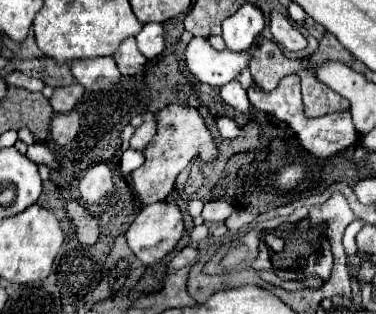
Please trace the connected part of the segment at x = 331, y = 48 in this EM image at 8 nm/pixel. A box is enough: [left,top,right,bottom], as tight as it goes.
[310,34,352,62]

